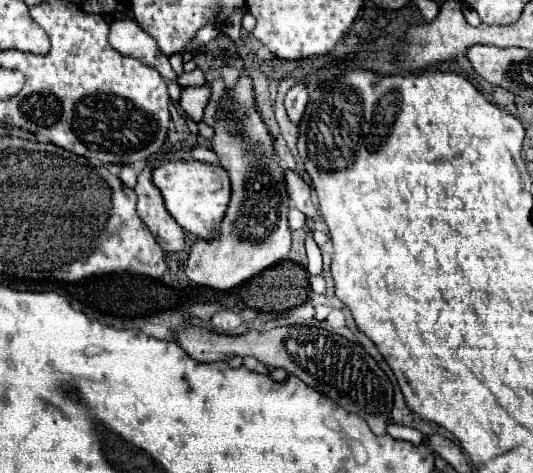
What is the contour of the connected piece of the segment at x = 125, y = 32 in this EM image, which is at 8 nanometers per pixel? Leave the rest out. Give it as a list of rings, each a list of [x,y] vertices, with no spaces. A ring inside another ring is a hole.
[[[132,18],[114,20],[110,24],[110,44],[120,54],[140,60],[146,66],[152,66],[168,82],[178,84],[178,74],[172,70],[168,56],[164,56],[154,38],[150,38]]]

